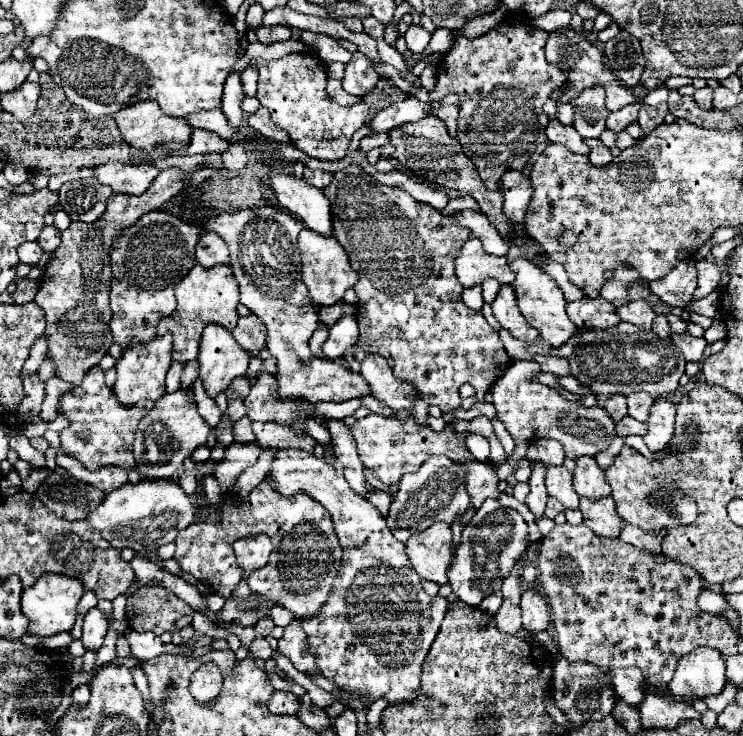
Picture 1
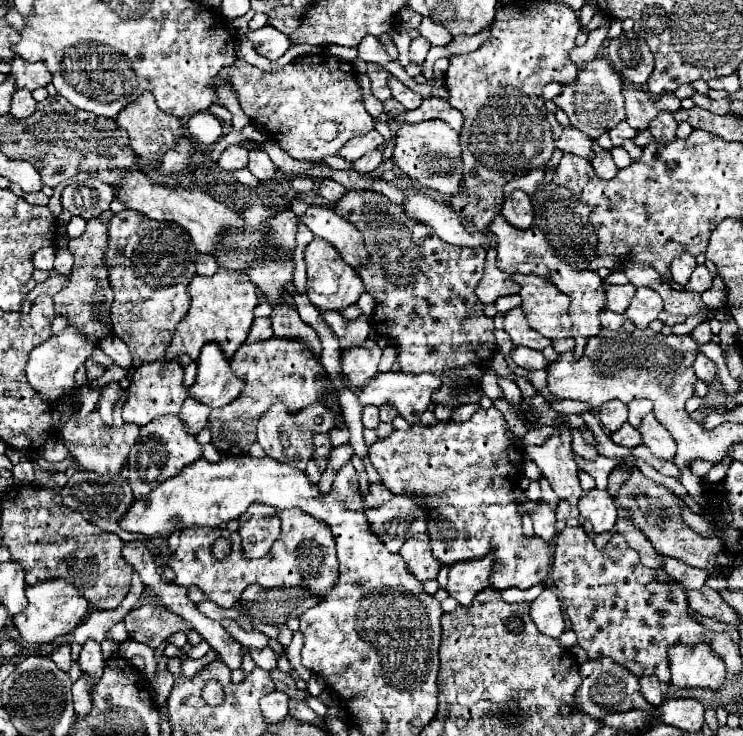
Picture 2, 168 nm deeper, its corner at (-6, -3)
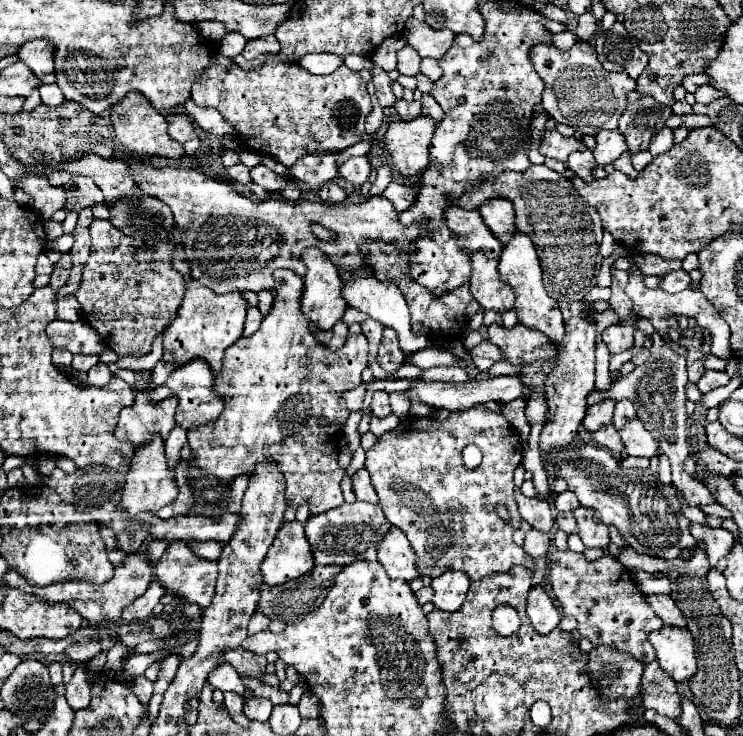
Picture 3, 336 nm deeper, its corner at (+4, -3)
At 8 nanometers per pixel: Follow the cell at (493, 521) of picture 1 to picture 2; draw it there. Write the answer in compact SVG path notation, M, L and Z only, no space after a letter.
M474 559L474 561L466 561L466 563L456 563L454 567L450 567L448 573L448 595L454 597L460 605L468 607L474 599L474 595L478 595L478 591L482 591L482 587L488 587L488 577L490 577L490 563L494 559Z

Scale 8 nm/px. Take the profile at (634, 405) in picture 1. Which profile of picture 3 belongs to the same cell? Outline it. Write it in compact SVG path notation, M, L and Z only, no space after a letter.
M622 399L616 403L616 411L614 411L614 421L612 425L616 429L622 429L626 421L634 419L636 417L636 407L632 407L632 403L628 403L628 399Z

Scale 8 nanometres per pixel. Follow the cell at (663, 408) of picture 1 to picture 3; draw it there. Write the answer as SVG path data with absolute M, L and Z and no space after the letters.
M638 417L622 427L620 437L626 447L626 453L632 457L652 459L658 453L658 443L652 439L650 431L644 427L644 423L640 423Z

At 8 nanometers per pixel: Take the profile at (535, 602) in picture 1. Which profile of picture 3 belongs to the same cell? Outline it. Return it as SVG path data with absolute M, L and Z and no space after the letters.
M534 585L528 593L528 605L526 613L534 625L534 629L542 635L550 633L552 629L558 627L560 615L552 603L552 599L546 595L546 591L540 585Z

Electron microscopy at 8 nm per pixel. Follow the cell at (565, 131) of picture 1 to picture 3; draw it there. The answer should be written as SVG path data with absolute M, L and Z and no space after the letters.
M544 131L540 139L540 153L544 157L558 159L562 163L568 161L568 155L574 151L584 151L586 145L574 137L564 137L558 131Z

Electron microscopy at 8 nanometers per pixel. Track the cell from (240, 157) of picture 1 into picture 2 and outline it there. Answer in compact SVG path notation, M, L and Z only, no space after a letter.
M256 147L250 151L250 163L248 169L252 171L252 175L256 175L260 181L272 181L278 177L278 171L272 163L272 159L264 153L262 147Z

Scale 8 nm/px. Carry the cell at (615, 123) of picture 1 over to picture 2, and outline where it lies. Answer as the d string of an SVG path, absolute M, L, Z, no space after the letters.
M622 121L618 127L614 127L612 131L608 131L608 135L612 139L612 145L614 147L620 147L626 139L634 139L636 137L636 131L626 121Z

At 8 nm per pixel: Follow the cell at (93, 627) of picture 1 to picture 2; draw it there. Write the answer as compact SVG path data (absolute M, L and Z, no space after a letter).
M86 641L84 647L82 647L78 663L80 663L82 675L88 675L90 681L92 681L90 685L94 687L98 683L98 679L102 677L102 669L104 669L104 657L102 657L102 651L100 651L100 643Z

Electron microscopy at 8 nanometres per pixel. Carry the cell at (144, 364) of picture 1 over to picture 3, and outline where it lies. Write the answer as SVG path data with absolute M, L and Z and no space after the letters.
M152 389L134 391L136 399L132 407L124 407L118 415L118 439L128 439L136 447L150 441L154 433L160 433L162 439L166 439L174 427L174 411L178 405L176 399L168 397L160 403L152 403L148 393L152 393Z

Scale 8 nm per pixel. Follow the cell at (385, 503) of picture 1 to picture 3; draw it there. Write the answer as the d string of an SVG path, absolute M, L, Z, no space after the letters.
M360 469L356 475L352 475L352 487L354 487L354 495L358 501L378 503L378 495L372 487L372 481L370 481L370 475L366 469Z

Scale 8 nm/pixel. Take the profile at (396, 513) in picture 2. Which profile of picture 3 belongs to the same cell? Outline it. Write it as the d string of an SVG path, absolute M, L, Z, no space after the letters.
M354 501L342 503L340 507L326 513L312 515L306 521L306 537L310 541L316 565L346 565L354 559L374 561L376 545L380 543L384 533L388 533L388 527L392 527L392 523L388 523L380 505Z

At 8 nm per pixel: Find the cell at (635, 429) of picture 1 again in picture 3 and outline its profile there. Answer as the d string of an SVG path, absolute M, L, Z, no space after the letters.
M612 425L602 427L600 431L592 433L592 437L594 437L596 445L606 447L606 449L610 449L610 451L614 451L614 453L620 453L620 451L624 449L624 445L620 443L620 433L618 433L618 429L612 427Z

